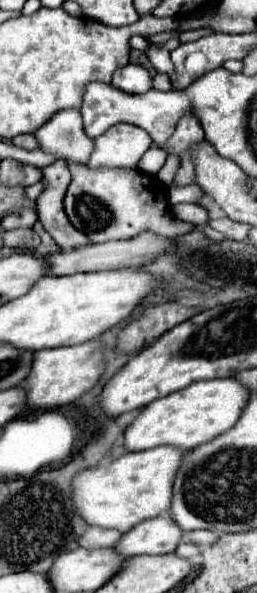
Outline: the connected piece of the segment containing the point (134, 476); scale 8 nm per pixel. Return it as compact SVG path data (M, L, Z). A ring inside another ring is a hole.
M160 446L144 452L128 452L108 466L100 464L96 468L82 470L74 478L76 512L84 516L88 526L116 528L120 532L128 532L142 520L170 515L174 478L186 454L188 450L182 448Z

